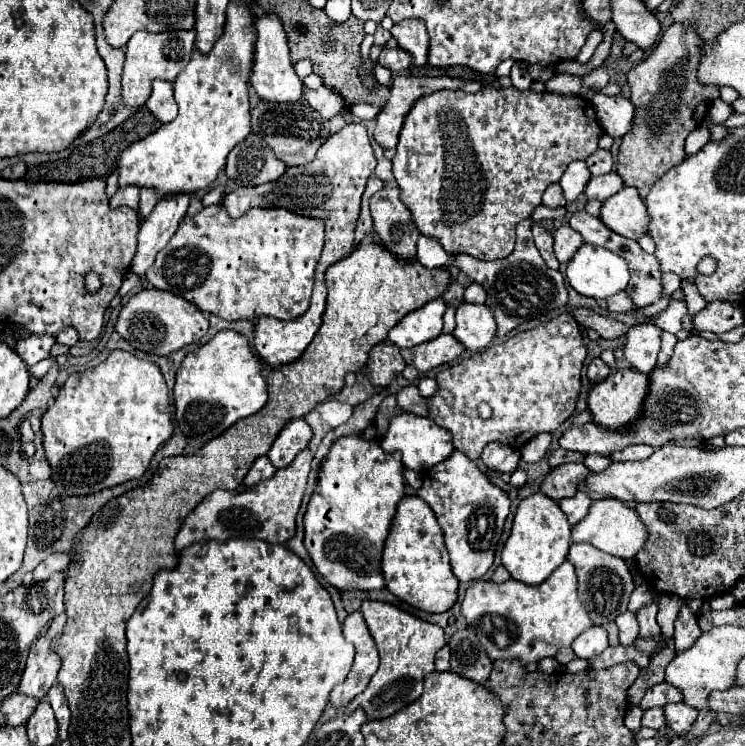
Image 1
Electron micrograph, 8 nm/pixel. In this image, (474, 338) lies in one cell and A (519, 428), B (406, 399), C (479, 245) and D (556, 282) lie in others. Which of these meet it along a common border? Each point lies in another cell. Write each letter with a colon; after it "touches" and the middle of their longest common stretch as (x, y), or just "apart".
A: touches (485, 348)
B: apart
C: apart
D: touches (493, 318)

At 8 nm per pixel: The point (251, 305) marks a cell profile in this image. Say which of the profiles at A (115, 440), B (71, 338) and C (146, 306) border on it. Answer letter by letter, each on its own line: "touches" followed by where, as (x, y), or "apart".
A: apart
B: apart
C: touches (178, 296)

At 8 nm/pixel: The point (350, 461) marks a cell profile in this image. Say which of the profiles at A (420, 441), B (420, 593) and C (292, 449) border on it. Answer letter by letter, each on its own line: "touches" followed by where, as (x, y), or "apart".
A: touches (391, 453)
B: touches (385, 541)
C: apart

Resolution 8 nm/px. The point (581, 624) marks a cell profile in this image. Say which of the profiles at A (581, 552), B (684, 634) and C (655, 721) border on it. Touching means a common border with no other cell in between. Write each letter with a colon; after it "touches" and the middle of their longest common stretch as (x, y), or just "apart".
A: touches (577, 592)
B: apart
C: apart

